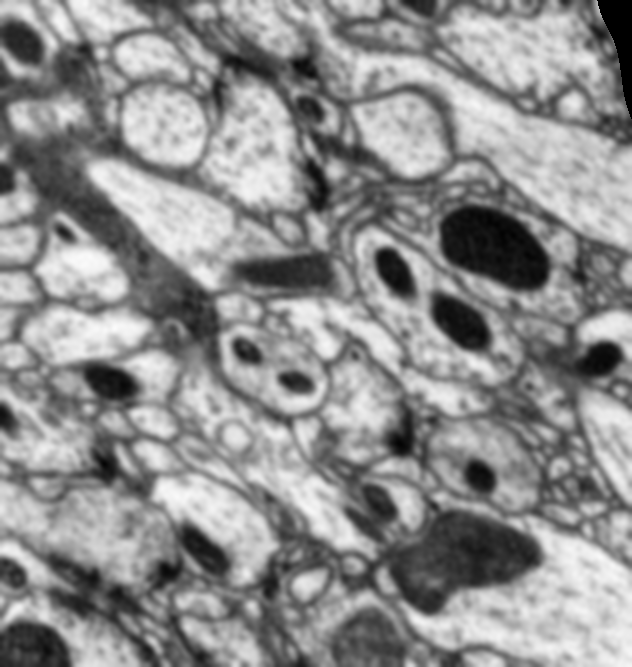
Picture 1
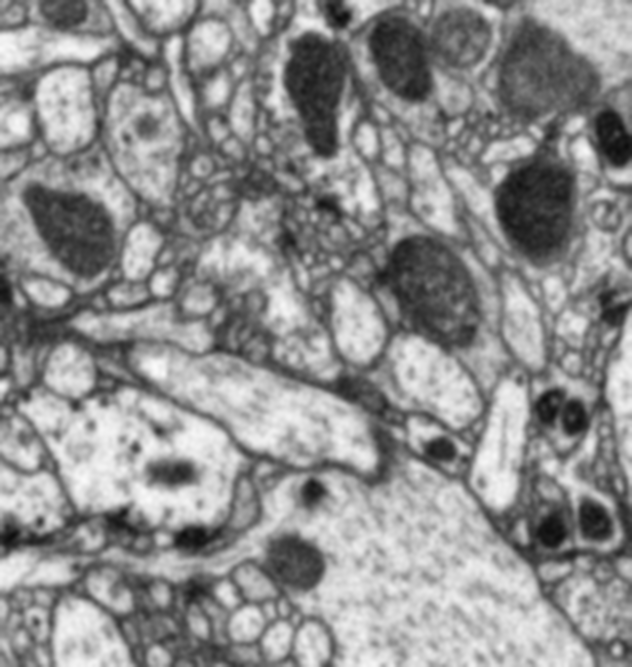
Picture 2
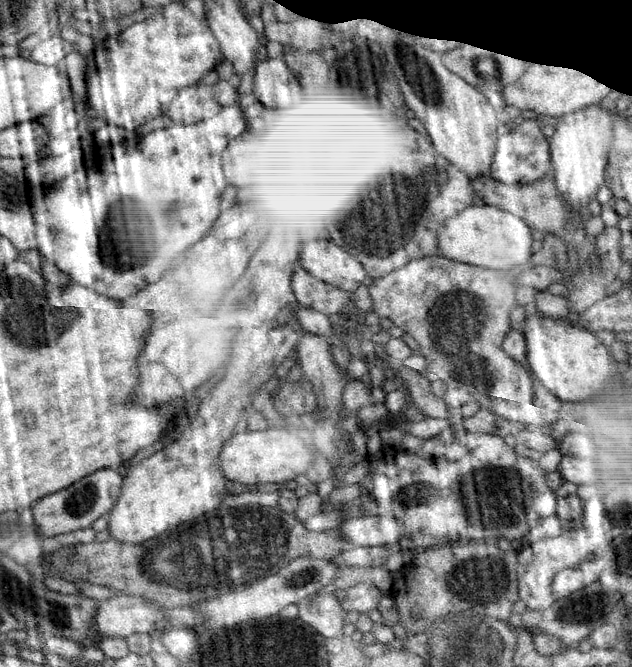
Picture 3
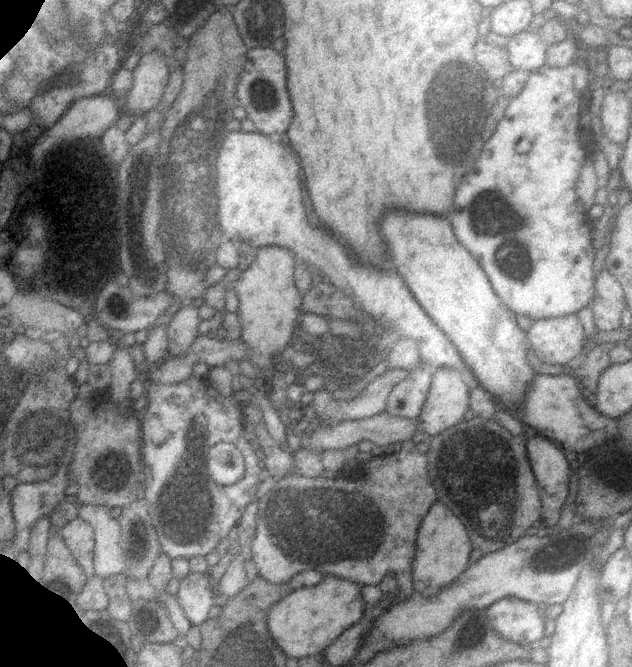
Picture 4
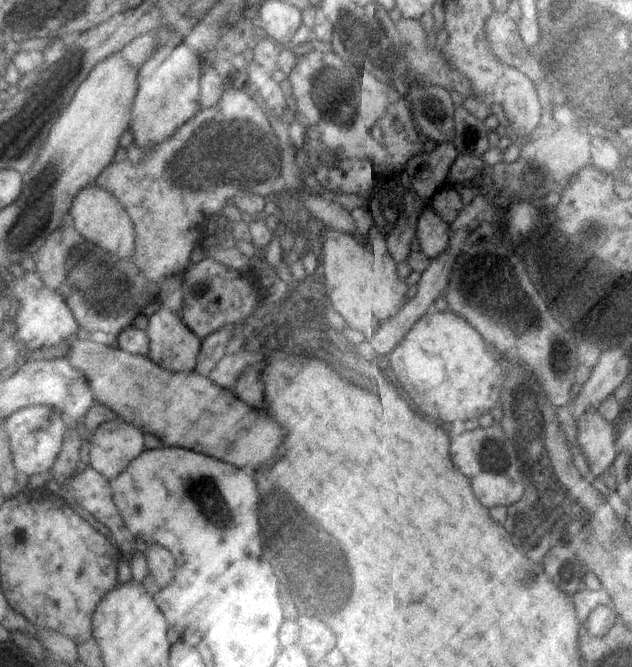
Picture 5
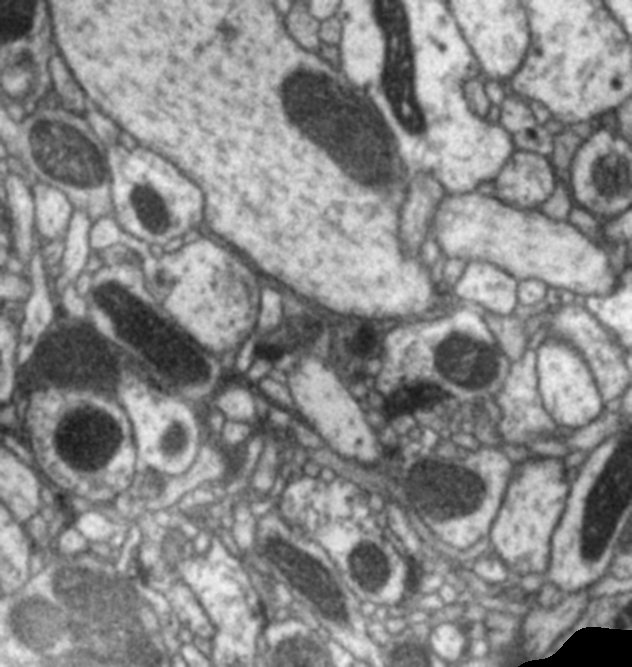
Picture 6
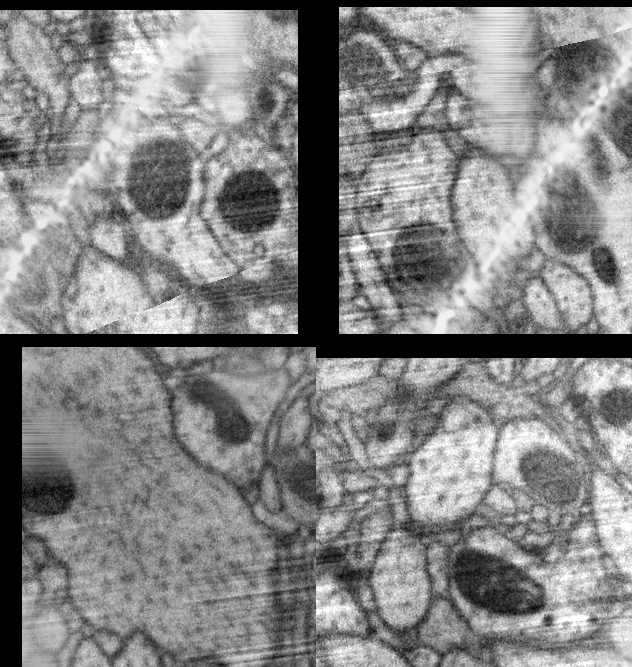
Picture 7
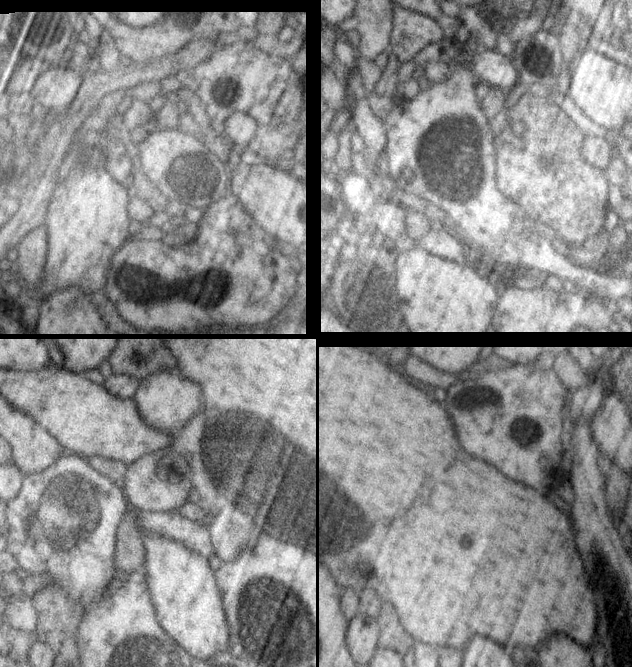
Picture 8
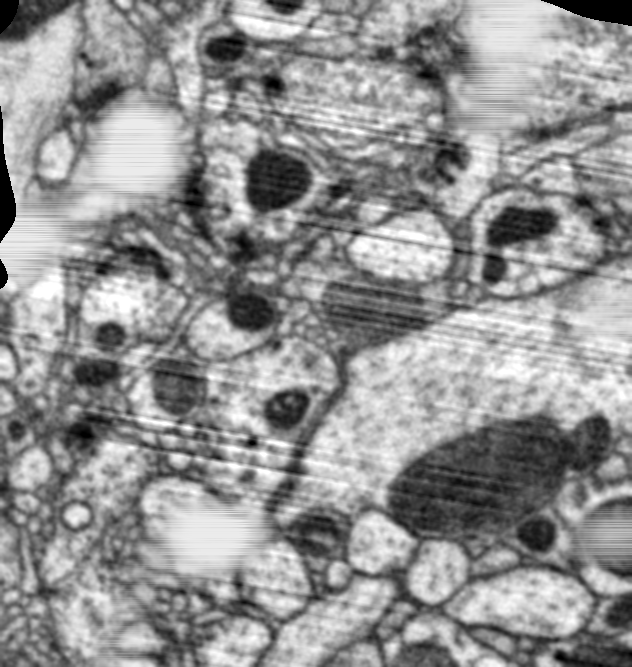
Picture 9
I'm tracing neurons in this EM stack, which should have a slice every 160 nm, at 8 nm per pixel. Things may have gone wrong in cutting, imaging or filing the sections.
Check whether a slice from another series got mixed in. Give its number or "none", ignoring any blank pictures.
1

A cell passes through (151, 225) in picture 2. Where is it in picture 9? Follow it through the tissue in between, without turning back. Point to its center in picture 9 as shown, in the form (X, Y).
(376, 545)

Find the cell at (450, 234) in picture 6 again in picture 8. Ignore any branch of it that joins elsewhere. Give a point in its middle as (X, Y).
(85, 420)

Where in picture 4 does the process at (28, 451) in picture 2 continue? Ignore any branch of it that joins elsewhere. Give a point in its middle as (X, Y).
(608, 303)

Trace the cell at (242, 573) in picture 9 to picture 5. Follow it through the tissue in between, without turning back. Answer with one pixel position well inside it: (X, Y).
(97, 215)

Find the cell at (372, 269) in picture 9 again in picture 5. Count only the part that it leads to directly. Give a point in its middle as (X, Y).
(445, 367)

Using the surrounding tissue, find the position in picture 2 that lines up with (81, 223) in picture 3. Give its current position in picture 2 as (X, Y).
(181, 513)

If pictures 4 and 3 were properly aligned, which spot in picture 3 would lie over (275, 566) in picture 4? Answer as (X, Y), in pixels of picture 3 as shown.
(512, 391)

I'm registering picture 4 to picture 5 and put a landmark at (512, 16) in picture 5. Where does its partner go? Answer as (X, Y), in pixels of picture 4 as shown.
(8, 459)

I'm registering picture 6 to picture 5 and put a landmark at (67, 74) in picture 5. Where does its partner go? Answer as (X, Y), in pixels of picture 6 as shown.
(630, 546)

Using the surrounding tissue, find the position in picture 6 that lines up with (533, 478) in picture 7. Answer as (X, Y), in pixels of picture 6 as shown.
(453, 481)

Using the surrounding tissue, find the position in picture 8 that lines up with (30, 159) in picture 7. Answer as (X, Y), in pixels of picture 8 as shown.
(339, 157)

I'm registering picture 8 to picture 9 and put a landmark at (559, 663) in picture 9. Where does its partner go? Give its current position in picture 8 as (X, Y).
(135, 635)

